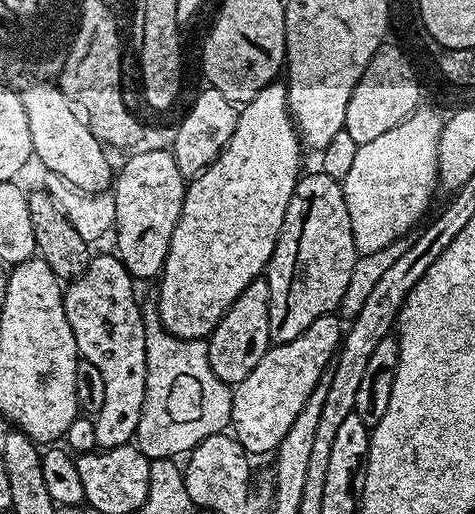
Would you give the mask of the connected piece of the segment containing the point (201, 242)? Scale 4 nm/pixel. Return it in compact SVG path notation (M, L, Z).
M285 82L270 83L239 110L234 136L218 154L216 162L189 180L180 221L176 221L172 245L168 245L168 257L156 283L158 320L167 335L178 339L206 339L232 301L236 301L236 297L248 289L250 282L270 266L278 234L284 225L288 201L304 171L302 155L304 148L290 115Z

